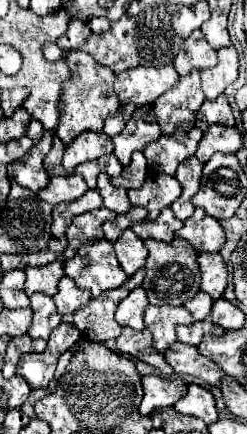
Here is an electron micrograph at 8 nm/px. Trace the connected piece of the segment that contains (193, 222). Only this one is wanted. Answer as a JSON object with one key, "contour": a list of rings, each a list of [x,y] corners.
{"contour":[[[196,208],[184,226],[176,230],[176,236],[188,240],[196,252],[218,252],[224,244],[224,230],[220,222],[204,214],[200,208]]]}

